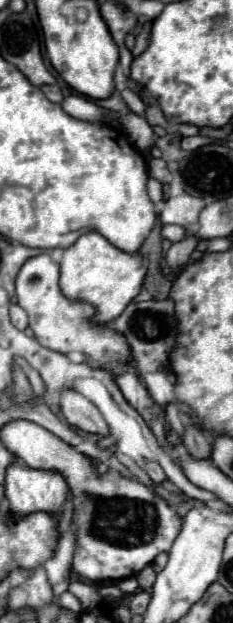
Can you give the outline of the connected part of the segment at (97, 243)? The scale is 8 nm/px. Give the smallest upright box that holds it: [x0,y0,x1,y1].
[59,231,149,323]

